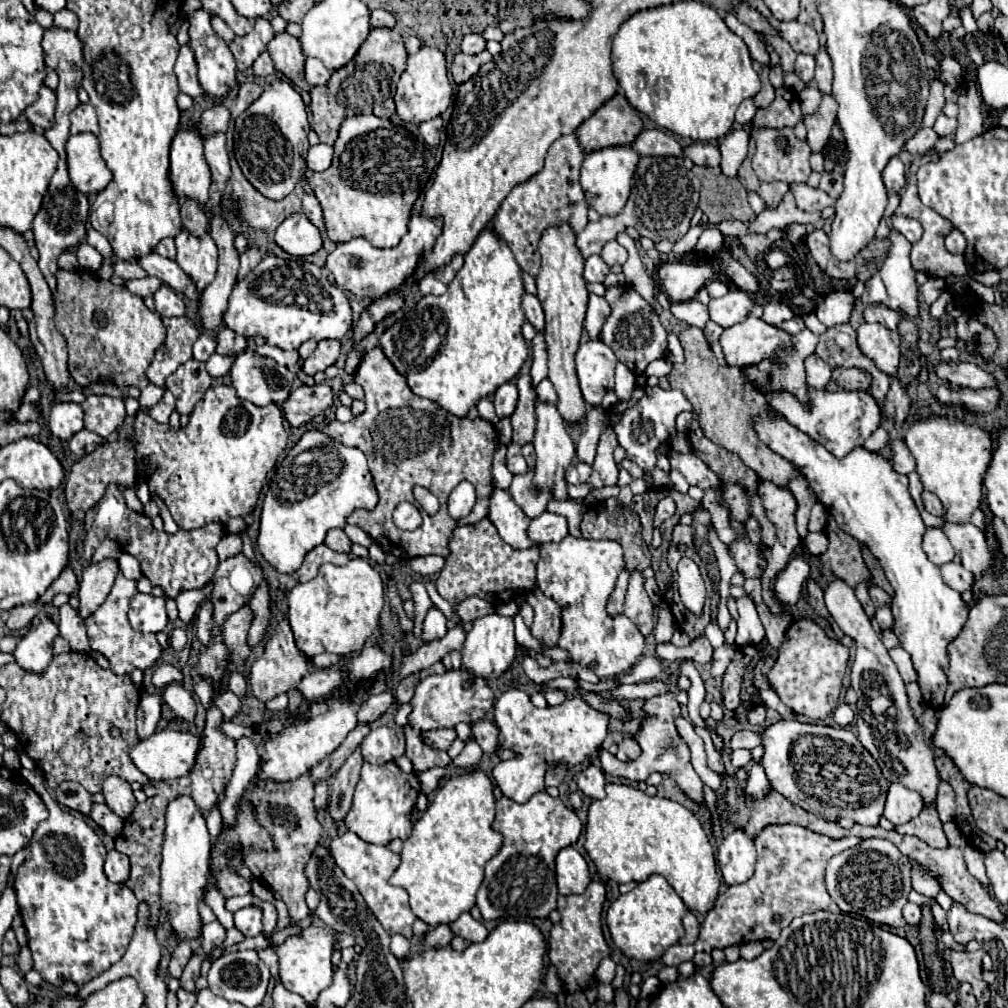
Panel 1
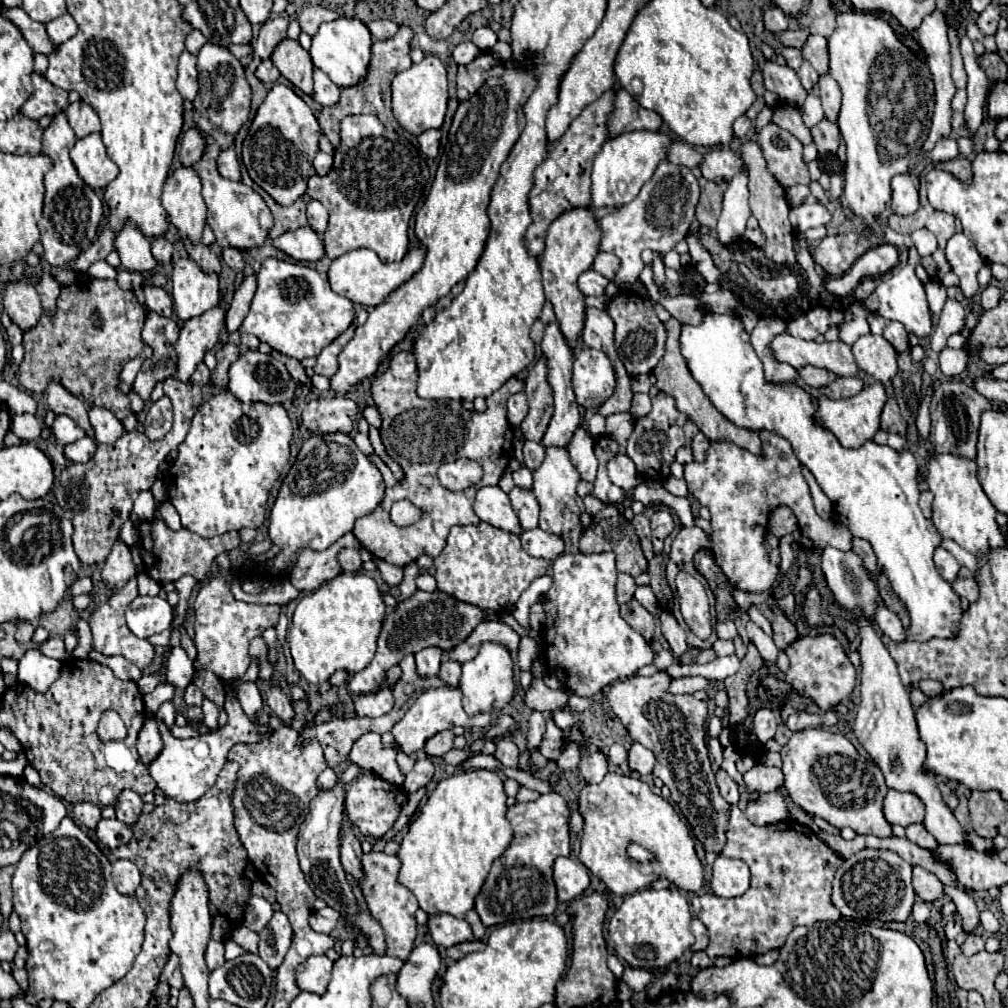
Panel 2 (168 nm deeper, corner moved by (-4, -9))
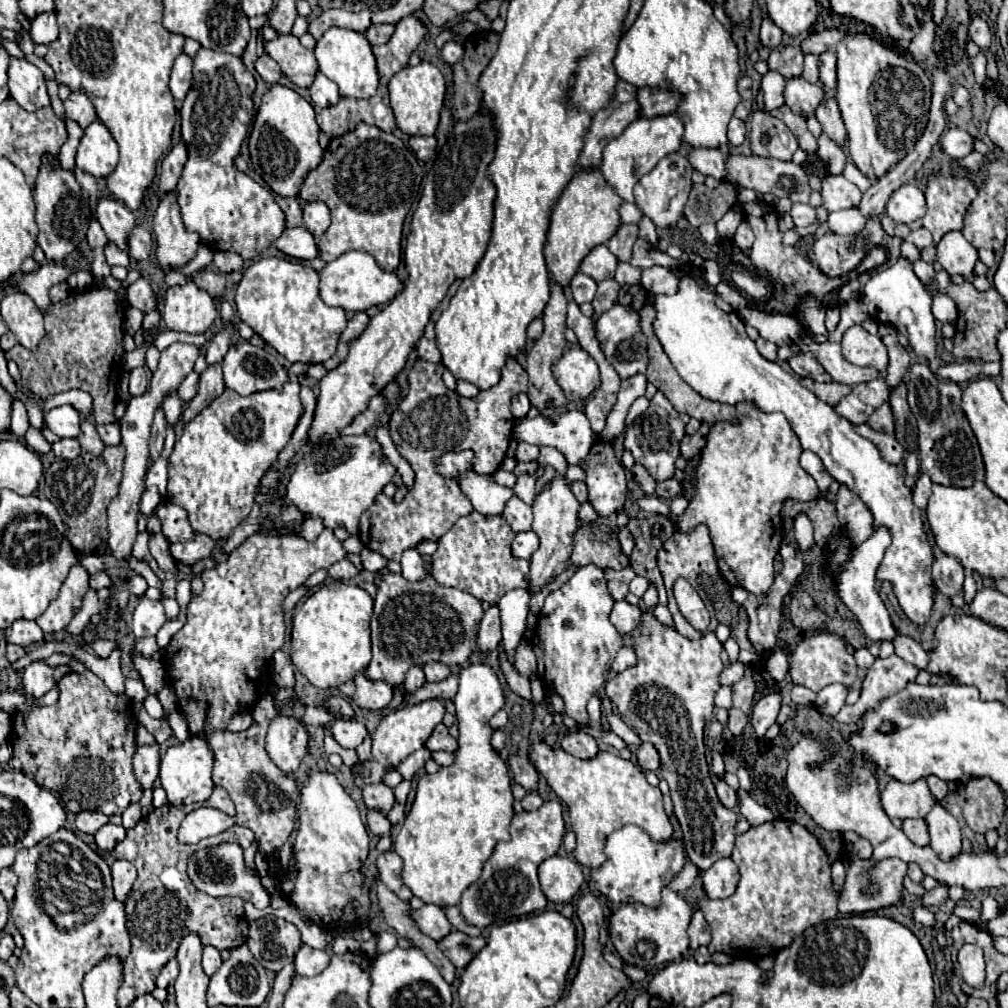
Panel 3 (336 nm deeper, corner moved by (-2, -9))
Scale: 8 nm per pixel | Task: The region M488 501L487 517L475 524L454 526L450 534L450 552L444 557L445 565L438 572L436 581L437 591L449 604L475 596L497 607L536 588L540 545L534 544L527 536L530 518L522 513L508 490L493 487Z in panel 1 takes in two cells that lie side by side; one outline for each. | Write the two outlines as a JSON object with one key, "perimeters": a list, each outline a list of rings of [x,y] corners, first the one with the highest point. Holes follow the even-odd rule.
{"perimeters":[[[[493,487],[488,498],[489,513],[487,518],[497,528],[497,533],[504,542],[516,550],[523,550],[533,546],[527,536],[530,518],[522,513],[521,508],[515,504],[508,490]]],[[[489,518],[475,524],[454,526],[449,538],[449,555],[438,572],[436,588],[449,604],[457,604],[475,596],[487,600],[494,607],[517,597],[527,595],[536,588],[536,565],[540,557],[540,545],[516,550],[503,541]]]]}

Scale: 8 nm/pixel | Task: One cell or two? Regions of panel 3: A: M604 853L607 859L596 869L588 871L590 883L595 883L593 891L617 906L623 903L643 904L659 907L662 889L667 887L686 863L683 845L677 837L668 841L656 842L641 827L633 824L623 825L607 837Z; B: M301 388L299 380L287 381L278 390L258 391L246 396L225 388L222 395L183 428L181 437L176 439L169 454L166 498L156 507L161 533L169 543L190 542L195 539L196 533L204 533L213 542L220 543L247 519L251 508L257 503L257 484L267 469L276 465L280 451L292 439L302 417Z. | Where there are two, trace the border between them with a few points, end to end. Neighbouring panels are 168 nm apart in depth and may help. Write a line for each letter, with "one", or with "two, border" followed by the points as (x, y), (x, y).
A: one
B: two, border (165, 499), (178, 504), (186, 512), (188, 521), (196, 532)

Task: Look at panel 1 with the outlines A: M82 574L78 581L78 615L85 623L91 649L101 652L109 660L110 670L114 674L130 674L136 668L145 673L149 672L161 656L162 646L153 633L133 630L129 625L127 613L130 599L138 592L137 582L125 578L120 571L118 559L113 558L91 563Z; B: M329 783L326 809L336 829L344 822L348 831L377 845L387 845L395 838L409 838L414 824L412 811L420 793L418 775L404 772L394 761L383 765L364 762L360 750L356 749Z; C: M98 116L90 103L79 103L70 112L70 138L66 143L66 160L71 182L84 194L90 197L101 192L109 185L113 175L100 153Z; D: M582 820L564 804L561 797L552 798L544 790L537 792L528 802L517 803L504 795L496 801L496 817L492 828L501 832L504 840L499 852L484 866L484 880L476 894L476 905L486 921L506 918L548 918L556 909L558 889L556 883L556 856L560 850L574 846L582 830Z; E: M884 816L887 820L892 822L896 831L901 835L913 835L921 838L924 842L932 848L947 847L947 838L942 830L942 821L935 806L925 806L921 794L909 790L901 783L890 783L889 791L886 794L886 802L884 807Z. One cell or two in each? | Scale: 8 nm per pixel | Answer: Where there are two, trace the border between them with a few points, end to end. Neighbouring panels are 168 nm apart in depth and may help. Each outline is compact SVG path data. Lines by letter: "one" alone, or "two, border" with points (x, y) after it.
A: two, border (119, 570), (106, 597), (90, 614), (82, 619)
B: two, border (364, 762), (360, 767), (350, 809), (344, 821)
C: two, border (70, 135), (80, 131), (89, 131), (97, 135)
D: one
E: two, border (925, 806), (915, 817), (895, 826)

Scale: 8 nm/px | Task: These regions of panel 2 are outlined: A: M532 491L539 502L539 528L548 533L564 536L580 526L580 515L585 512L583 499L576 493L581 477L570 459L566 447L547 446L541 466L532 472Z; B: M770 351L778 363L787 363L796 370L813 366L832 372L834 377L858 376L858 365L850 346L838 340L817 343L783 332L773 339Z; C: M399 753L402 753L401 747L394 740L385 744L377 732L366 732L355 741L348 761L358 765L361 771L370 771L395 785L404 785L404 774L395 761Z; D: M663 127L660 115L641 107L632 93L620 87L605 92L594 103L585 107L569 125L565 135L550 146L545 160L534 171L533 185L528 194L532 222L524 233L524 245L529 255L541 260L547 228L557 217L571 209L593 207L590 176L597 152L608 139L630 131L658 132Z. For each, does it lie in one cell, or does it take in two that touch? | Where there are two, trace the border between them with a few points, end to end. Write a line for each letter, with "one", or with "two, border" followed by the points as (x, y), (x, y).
A: one
B: one
C: one
D: two, border (615, 89), (611, 112), (607, 116), (606, 122), (608, 138)

